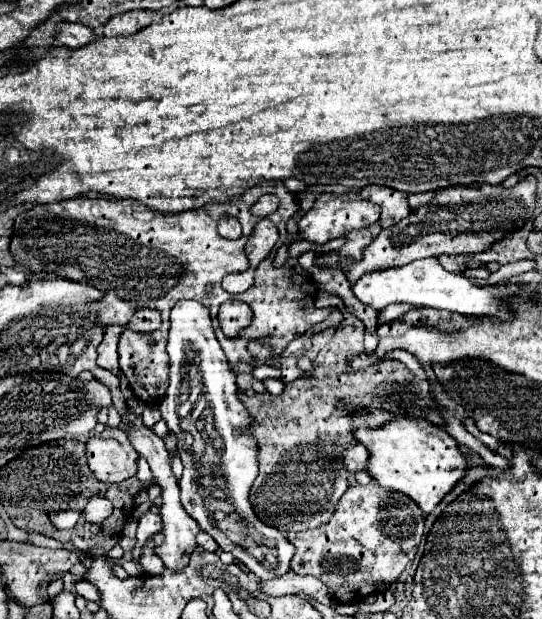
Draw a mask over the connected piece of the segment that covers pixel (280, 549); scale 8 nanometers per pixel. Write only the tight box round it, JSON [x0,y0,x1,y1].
[160,300,294,580]

